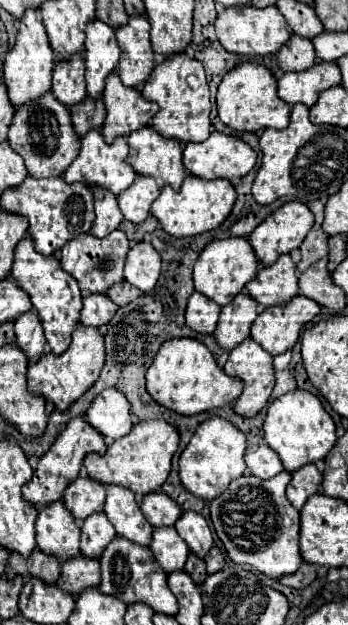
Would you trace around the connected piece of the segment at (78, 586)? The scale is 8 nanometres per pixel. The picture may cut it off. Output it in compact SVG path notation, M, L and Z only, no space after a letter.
M79 554L77 558L73 558L73 562L61 564L61 576L57 580L57 586L61 590L77 596L83 592L85 586L97 586L99 582L101 582L99 560L85 558L83 554Z

